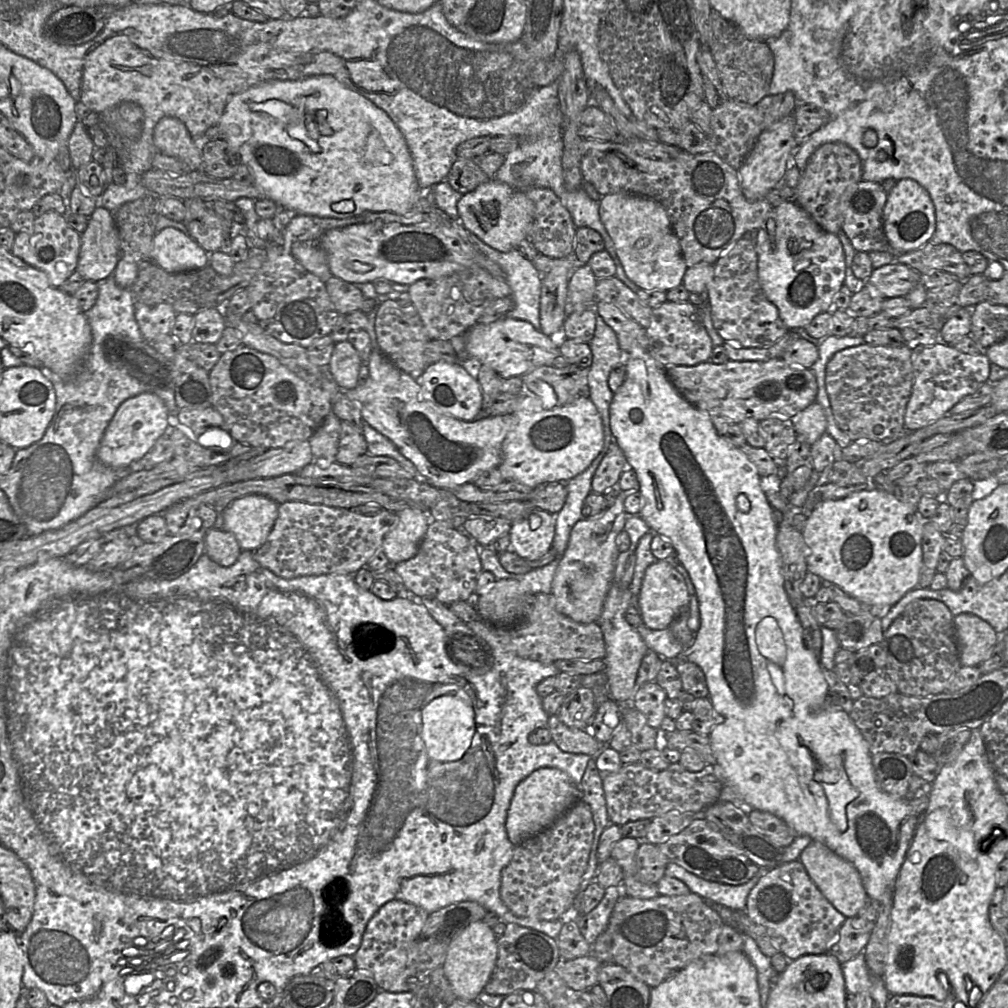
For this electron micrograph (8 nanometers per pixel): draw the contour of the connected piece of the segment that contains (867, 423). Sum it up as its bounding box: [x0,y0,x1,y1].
[825,345,914,443]

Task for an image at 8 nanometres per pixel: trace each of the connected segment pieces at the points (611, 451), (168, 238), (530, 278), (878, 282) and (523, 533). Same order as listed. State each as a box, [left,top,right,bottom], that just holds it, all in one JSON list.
[[591,439,627,494],[149,227,209,273],[458,223,541,330],[865,262,920,298],[509,509,555,561]]

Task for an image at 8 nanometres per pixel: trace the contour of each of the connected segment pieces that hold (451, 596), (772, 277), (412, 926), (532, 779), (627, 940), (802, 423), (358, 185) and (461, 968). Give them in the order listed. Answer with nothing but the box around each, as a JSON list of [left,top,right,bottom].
[[391,520,483,606],[755,200,846,330],[353,899,428,992],[506,768,581,846],[606,892,723,988],[792,401,826,446],[217,75,421,218],[442,920,497,1000]]

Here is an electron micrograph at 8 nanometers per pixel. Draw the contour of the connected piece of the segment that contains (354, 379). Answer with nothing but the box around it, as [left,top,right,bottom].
[328,340,362,390]

